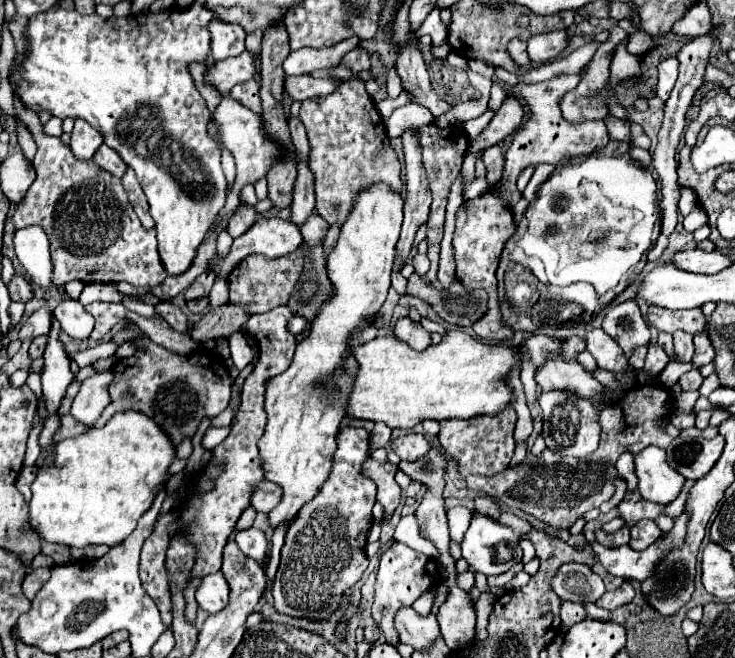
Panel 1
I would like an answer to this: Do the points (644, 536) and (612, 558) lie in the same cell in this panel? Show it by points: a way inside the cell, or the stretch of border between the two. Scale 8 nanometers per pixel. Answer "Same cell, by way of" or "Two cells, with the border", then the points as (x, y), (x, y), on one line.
Two cells, with the border (629, 544), (635, 551), (644, 551), (653, 543), (656, 543), (657, 539), (663, 536), (663, 533)

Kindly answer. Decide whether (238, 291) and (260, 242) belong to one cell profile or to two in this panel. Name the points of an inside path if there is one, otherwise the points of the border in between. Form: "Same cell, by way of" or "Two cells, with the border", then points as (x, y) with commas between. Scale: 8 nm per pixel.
Two cells, with the border (227, 278), (231, 271), (248, 256), (261, 254), (274, 259), (299, 249)

